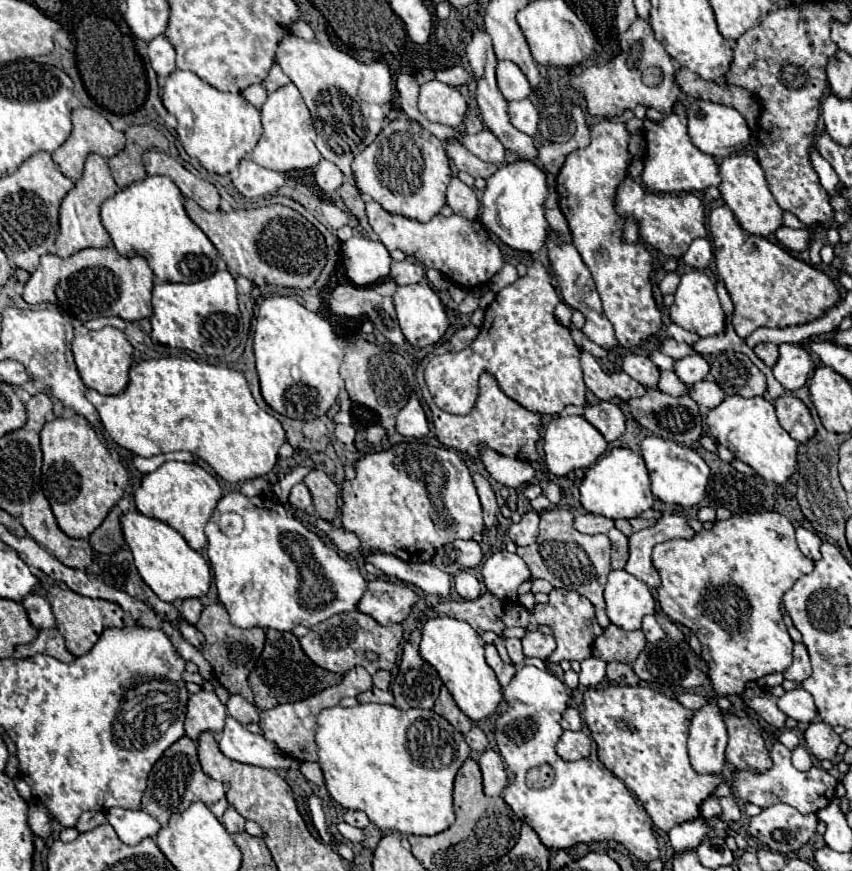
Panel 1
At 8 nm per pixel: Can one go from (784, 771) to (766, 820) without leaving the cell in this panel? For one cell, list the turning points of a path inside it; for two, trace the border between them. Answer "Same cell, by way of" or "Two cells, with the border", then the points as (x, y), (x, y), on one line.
Two cells, with the border (761, 809), (773, 806), (775, 803), (784, 803), (792, 806), (792, 808), (795, 808), (803, 815), (817, 813)

